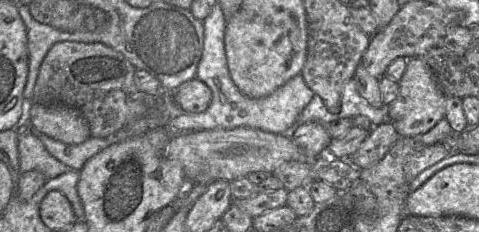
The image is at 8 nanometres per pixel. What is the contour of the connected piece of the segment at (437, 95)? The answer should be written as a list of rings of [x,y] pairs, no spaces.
[[[410,58],[398,82],[398,95],[387,105],[388,121],[400,137],[415,137],[428,132],[445,117],[446,96],[422,58]]]

